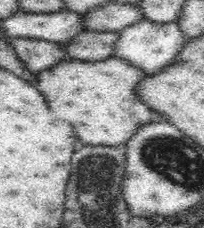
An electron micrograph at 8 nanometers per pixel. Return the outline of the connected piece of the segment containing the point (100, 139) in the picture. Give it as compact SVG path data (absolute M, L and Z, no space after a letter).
M110 57L98 62L65 60L50 70L36 74L38 91L46 97L56 119L68 121L76 137L88 145L116 147L128 143L130 137L160 115L142 103L136 95L136 86L147 77L144 70L133 67L126 59Z

